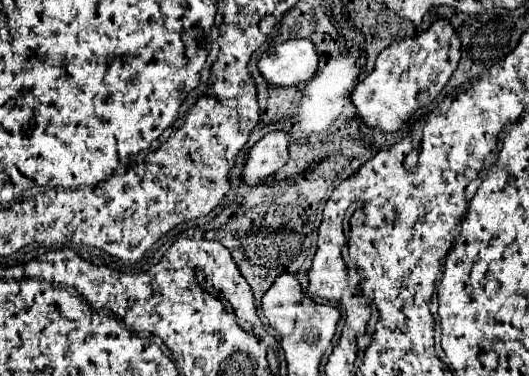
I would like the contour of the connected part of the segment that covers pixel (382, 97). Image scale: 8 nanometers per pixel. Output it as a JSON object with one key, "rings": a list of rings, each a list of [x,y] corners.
{"rings":[[[437,19],[419,39],[397,39],[377,57],[373,73],[351,93],[361,121],[377,131],[397,131],[419,107],[433,101],[461,59],[461,41],[449,19]]]}

